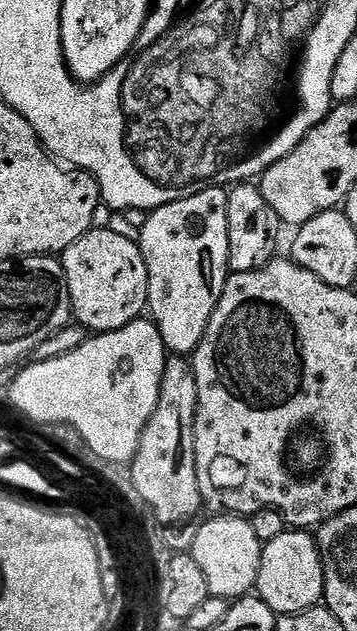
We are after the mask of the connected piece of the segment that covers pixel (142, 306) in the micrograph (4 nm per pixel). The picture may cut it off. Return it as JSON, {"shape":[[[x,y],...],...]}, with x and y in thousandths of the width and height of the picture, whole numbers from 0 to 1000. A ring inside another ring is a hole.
{"shape":[[[255,363],[207,382],[168,406],[165,415],[182,429],[182,456],[193,461],[199,499],[241,526],[280,528],[345,521],[356,513],[398,504],[417,485],[417,441],[412,420],[392,390],[356,376],[303,363]]]}

